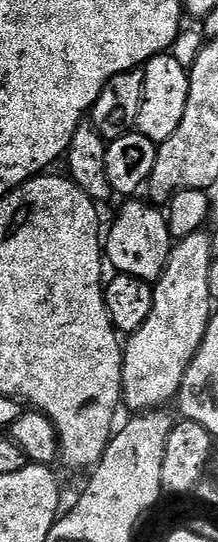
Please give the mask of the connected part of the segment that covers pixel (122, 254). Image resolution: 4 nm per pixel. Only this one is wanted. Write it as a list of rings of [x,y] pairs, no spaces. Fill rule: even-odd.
[[[127,200],[119,210],[111,231],[105,234],[105,250],[109,262],[118,273],[137,276],[141,280],[154,283],[163,274],[171,255],[173,239],[167,227],[167,216],[162,209],[150,206],[147,202]]]

